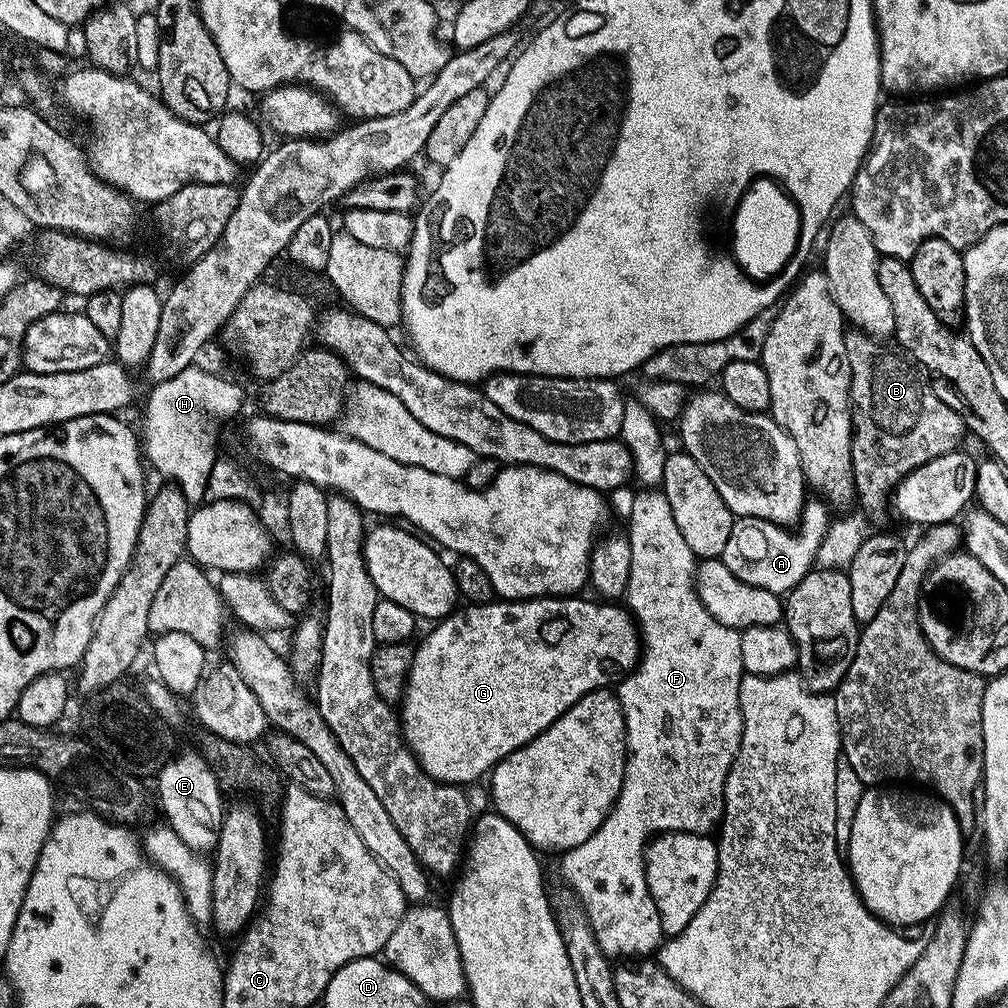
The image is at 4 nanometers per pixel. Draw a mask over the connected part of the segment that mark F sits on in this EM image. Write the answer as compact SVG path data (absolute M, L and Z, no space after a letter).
M644 490L632 504L632 569L630 570L630 586L626 597L626 608L632 613L642 633L642 659L636 671L624 677L618 684L620 705L626 718L626 730L628 731L628 773L624 779L624 789L618 798L618 802L612 808L612 813L606 818L604 825L596 831L594 838L582 842L574 851L567 853L564 860L564 880L576 891L575 899L582 905L584 913L588 916L589 923L598 940L598 946L604 951L605 956L628 956L624 958L648 958L651 954L659 953L666 937L663 932L662 919L659 917L658 906L655 905L651 896L650 886L647 885L647 862L645 853L655 838L664 833L685 832L707 836L715 833L724 823L724 791L730 770L738 758L738 750L742 746L744 737L744 715L742 714L742 702L740 691L745 678L745 670L742 666L742 638L740 632L730 626L722 626L696 593L696 570L698 558L686 546L686 538L682 538L682 530L678 530L678 522L674 522L674 510L670 510L670 502L660 490Z

